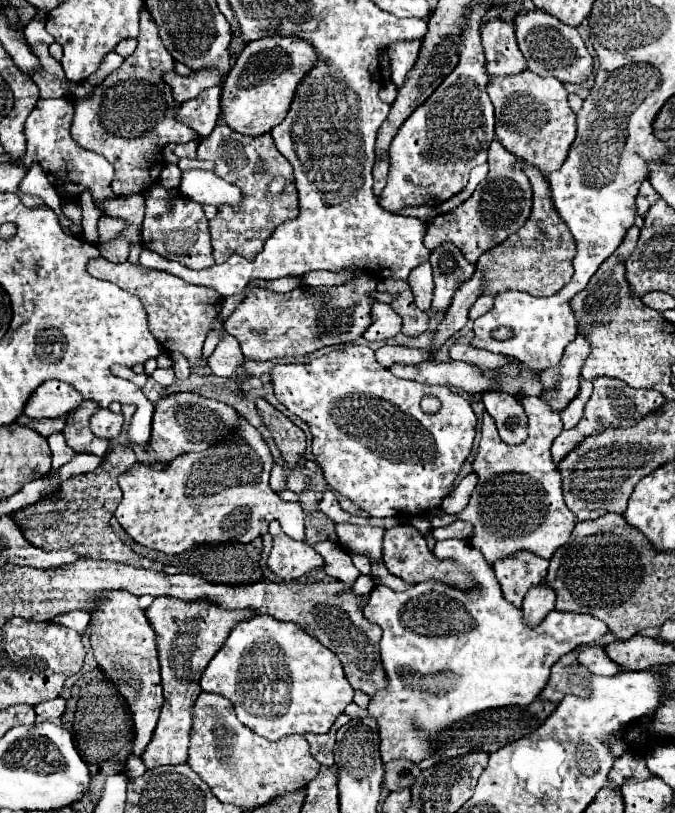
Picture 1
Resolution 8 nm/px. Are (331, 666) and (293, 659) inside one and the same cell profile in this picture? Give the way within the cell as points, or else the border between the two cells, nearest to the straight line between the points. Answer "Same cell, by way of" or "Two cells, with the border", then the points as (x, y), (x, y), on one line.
Same cell, by way of (311, 671)

